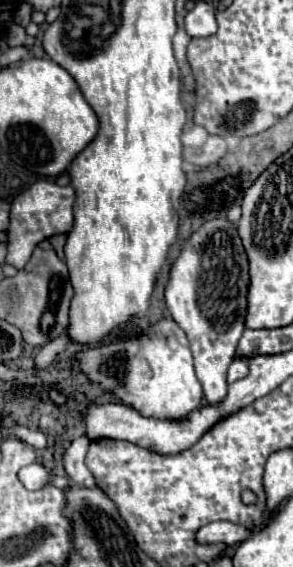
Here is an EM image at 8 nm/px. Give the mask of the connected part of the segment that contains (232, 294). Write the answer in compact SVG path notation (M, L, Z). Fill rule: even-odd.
M226 219L206 221L184 245L180 257L170 269L166 287L166 307L190 341L196 377L210 405L224 401L228 393L226 371L234 361L238 337L242 335L246 317L248 259L236 227Z

